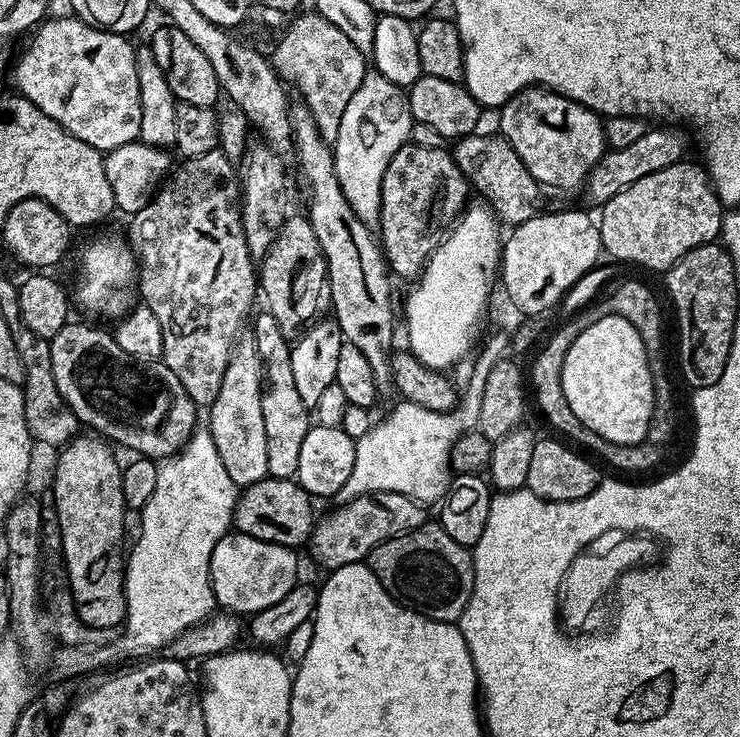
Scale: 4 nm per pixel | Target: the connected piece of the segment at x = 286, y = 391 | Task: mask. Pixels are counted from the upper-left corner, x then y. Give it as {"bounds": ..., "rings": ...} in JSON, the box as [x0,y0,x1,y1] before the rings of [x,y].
{"bounds":[250,310,310,480],"rings":[[[266,310],[255,313],[250,324],[250,334],[256,343],[256,357],[264,367],[264,389],[262,390],[262,422],[266,422],[266,466],[268,476],[274,480],[291,480],[298,470],[298,453],[302,450],[302,438],[306,438],[310,427],[310,409],[302,402],[294,386],[294,366],[290,362],[289,337],[282,334],[282,326],[274,314]]]}

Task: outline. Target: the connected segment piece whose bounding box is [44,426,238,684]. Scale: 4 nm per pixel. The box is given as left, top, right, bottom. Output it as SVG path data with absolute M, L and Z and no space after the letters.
M197 427L192 437L185 442L184 447L180 451L169 456L166 460L159 461L158 464L158 486L154 486L154 494L150 494L150 502L146 502L146 506L139 509L140 516L140 533L136 536L136 545L133 546L132 552L127 553L126 567L124 570L124 593L126 594L126 614L124 615L123 633L115 643L106 644L102 647L86 649L84 647L72 647L71 645L58 644L51 652L50 658L44 668L44 674L50 684L62 684L64 680L70 680L78 676L90 673L92 670L98 670L104 666L116 663L122 659L124 654L134 654L136 652L152 652L155 648L163 649L172 643L175 636L181 636L188 628L192 628L195 624L201 624L209 616L213 615L214 609L217 607L216 595L212 589L212 575L210 574L210 562L212 561L212 551L217 542L228 535L234 524L234 515L236 512L236 497L238 489L235 482L230 478L230 474L226 474L226 466L222 466L222 458L218 458L218 446L214 446L214 438L208 433L207 427Z

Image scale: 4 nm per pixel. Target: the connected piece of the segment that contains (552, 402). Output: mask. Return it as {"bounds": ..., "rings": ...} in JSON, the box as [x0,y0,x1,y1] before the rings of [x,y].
{"bounds":[530,280,665,437],"rings":[[[628,280],[625,284],[620,284],[605,300],[596,300],[593,304],[588,304],[581,310],[577,316],[572,316],[548,341],[543,341],[544,349],[536,356],[536,361],[532,364],[532,376],[530,372],[530,392],[536,395],[536,404],[540,407],[540,412],[556,427],[556,432],[561,437],[568,437],[568,416],[572,412],[570,410],[570,402],[566,402],[566,398],[562,394],[562,382],[560,381],[560,371],[562,370],[562,362],[564,355],[572,340],[578,338],[578,334],[582,334],[582,330],[586,330],[586,326],[590,326],[594,322],[598,322],[598,318],[603,316],[621,316],[626,318],[626,322],[630,322],[638,330],[638,334],[642,338],[644,348],[650,351],[651,348],[665,347],[664,341],[664,320],[660,317],[660,304],[656,301],[656,296],[643,284],[640,280]]]}

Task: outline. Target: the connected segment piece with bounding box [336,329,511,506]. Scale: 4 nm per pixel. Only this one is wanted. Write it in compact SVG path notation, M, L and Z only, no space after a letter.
M507 329L496 331L487 340L472 366L468 382L462 388L457 404L451 411L426 410L417 403L400 400L384 420L361 437L358 436L354 467L342 490L337 492L337 501L347 503L356 496L398 493L411 496L425 506L439 503L451 484L451 448L462 435L478 426L487 375L503 359L510 347L511 335Z

